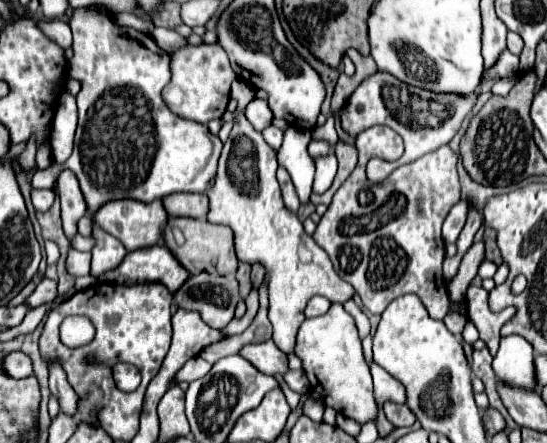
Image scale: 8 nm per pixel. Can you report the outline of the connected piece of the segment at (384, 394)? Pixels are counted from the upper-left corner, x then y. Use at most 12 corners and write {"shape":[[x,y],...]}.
{"shape":[[371,362],[375,398],[387,400],[407,400],[399,380]]}

